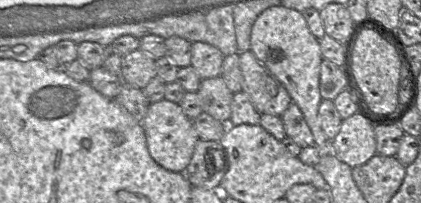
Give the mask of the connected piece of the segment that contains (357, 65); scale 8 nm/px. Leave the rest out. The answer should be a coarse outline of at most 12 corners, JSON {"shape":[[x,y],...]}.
{"shape":[[375,31],[355,43],[354,75],[370,111],[395,109],[397,53]]}

